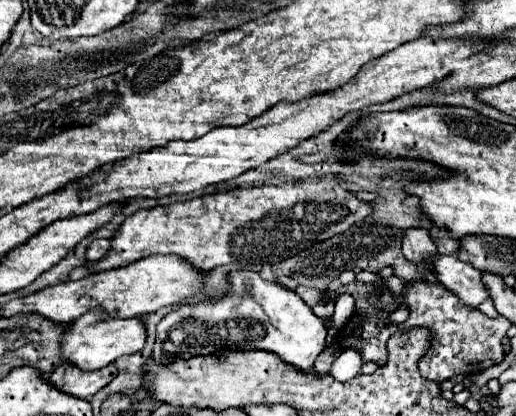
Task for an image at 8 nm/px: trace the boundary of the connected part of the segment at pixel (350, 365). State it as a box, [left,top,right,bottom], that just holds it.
[330,349,362,381]

